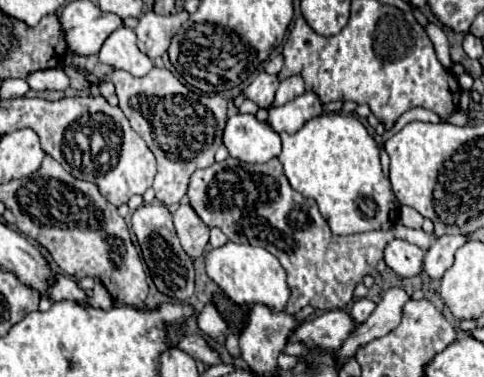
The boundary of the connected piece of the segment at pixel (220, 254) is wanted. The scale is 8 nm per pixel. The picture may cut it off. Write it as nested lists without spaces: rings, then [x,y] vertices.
[[[227,242],[223,248],[213,248],[207,254],[207,274],[235,304],[263,304],[275,312],[281,312],[291,296],[283,266],[273,254],[259,246]]]

